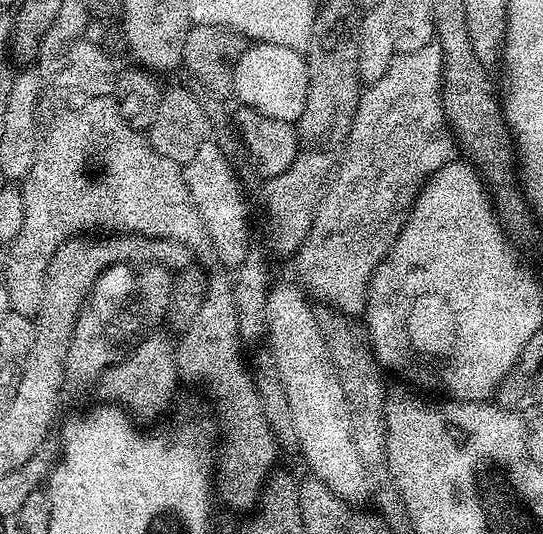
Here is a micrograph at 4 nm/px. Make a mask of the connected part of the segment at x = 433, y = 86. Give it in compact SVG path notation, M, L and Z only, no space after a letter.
M432 42L415 52L404 52L395 55L394 61L388 66L384 78L369 85L358 97L358 109L354 115L354 121L350 132L346 136L346 143L340 153L340 159L322 193L322 199L318 202L318 212L314 215L312 230L304 238L304 242L298 247L296 261L298 260L298 276L310 288L318 288L318 296L323 305L335 310L341 310L347 314L362 314L366 311L366 291L370 289L370 279L380 262L390 252L390 248L396 242L402 225L410 216L410 209L414 206L414 200L422 191L423 184L442 169L445 164L451 163L456 156L456 141L454 133L450 130L450 124L446 121L444 106L442 105L442 51L437 42Z

